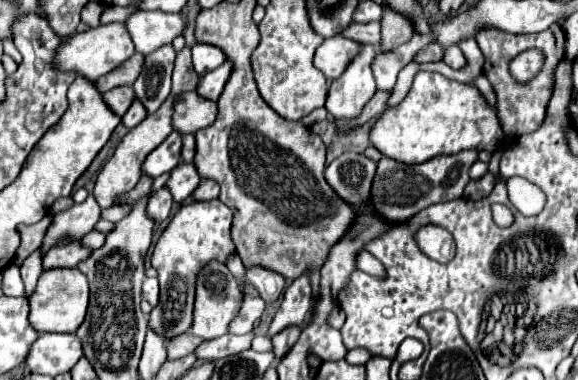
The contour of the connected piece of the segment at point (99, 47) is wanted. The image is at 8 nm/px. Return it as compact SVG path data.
M101 24L85 32L75 32L67 40L63 40L55 50L53 66L61 72L75 72L87 80L97 80L99 76L105 76L107 72L123 64L127 58L131 58L133 52L135 48L133 48L131 36L127 34L123 24Z

